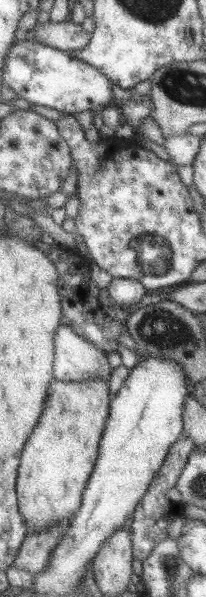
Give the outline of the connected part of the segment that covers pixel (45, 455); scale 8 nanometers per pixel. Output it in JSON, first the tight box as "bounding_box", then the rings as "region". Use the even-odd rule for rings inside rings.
{"bounding_box":[16,378,109,535],"region":[[[102,378],[77,383],[53,379],[48,384],[42,415],[23,445],[16,472],[17,508],[23,517],[27,535],[57,524],[79,508],[83,489],[98,457],[98,444],[108,417],[109,403],[108,383]]]}

